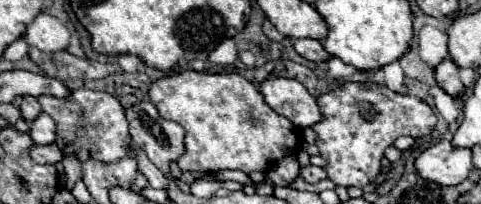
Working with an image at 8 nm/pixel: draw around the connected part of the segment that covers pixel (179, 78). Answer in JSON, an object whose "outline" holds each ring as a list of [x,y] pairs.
{"outline":[[[181,71],[169,77],[163,77],[149,87],[149,99],[159,109],[163,119],[175,121],[185,129],[185,155],[179,159],[179,167],[183,171],[219,171],[219,169],[241,169],[245,173],[253,171],[269,171],[281,161],[291,149],[285,145],[285,137],[293,133],[299,145],[299,133],[285,117],[279,117],[271,107],[263,101],[257,85],[241,77],[239,73],[197,73],[197,71]]]}

